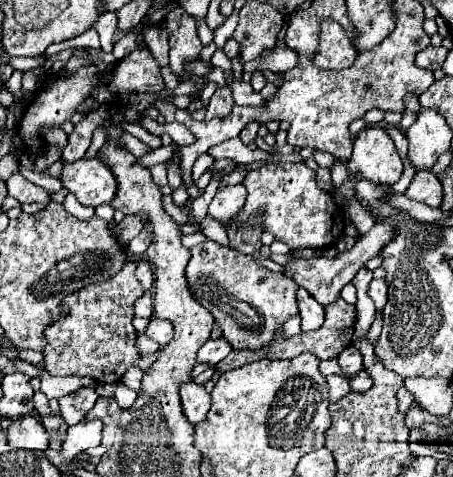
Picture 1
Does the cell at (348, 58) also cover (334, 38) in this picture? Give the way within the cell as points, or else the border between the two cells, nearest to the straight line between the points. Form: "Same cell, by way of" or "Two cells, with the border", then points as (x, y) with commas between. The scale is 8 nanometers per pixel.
Same cell, by way of (344, 53)

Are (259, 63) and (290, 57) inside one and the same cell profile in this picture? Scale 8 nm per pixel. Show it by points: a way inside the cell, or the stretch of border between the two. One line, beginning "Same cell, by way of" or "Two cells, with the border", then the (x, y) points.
Same cell, by way of (274, 64)

